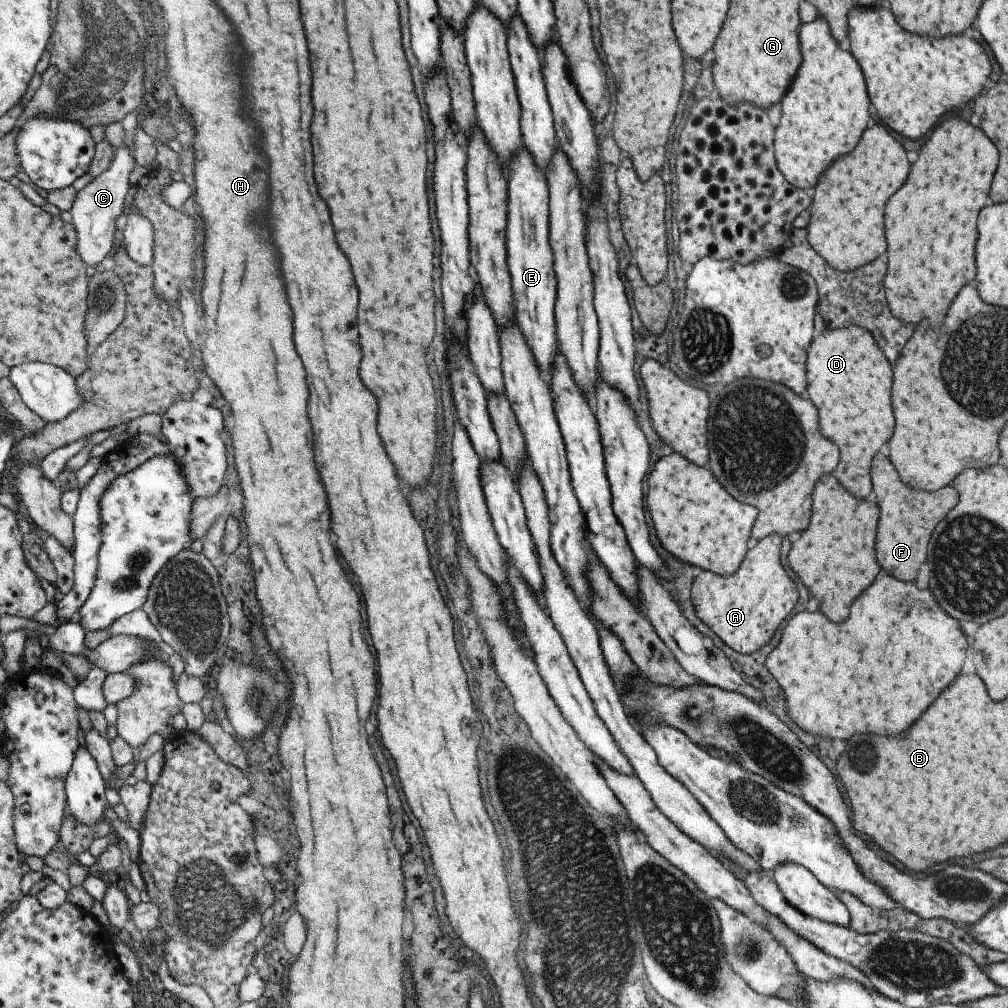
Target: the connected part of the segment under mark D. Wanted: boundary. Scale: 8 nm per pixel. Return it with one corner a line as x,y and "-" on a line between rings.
861,327
823,330
819,338
813,338
806,351
807,398
817,408
819,432
839,448
841,460
832,470
833,476
855,498
865,498
871,492
871,458
889,440
893,430
889,404
891,366
875,346
872,334

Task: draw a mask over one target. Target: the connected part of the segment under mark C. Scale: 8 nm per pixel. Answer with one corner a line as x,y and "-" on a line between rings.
126,145
114,149
114,156
110,165
99,176
92,178
81,190
75,193
71,208
72,227
76,232
75,248
79,258
86,266
95,266
97,263
105,263
105,255
113,243
113,232
115,232
115,218
127,210
131,186
128,176
135,161
133,160
133,147
129,149

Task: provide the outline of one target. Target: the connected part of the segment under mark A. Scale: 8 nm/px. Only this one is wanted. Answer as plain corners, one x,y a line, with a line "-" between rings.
775,533
763,537
745,553
732,575
719,576
702,570
690,586
695,616
739,655
750,655
759,650
797,602
794,582
789,580
779,561
780,540

